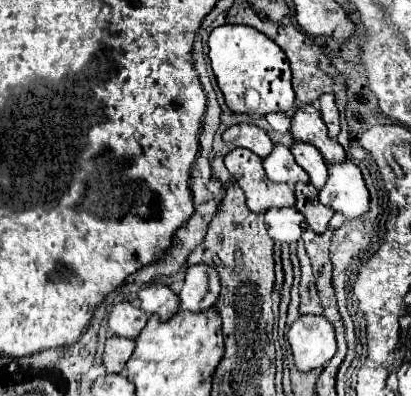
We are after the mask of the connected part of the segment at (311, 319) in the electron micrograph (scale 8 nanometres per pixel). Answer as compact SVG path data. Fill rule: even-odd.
M302 315L288 329L288 343L300 371L324 367L336 353L334 327L324 315Z

